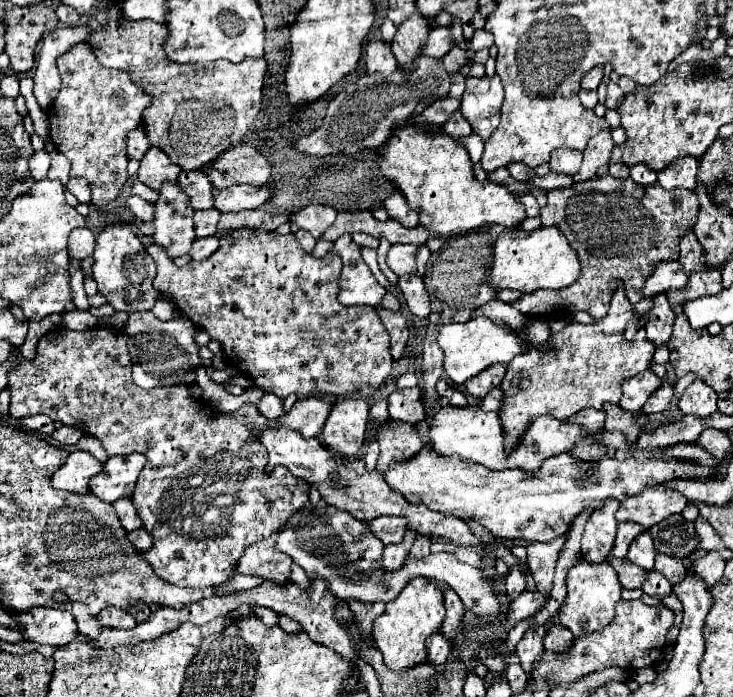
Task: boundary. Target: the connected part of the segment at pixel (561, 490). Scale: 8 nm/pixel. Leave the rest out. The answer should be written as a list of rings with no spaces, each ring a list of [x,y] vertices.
[[[423,448],[417,456],[417,460],[407,460],[403,464],[395,464],[387,470],[387,484],[395,490],[401,492],[409,502],[413,504],[425,504],[429,510],[437,510],[449,516],[457,518],[473,518],[481,526],[485,526],[493,536],[501,540],[537,540],[537,542],[549,542],[569,530],[573,524],[575,516],[583,512],[583,508],[599,508],[603,500],[607,498],[617,498],[625,500],[625,496],[639,494],[643,488],[655,486],[659,482],[673,480],[675,476],[705,476],[703,468],[695,468],[695,464],[679,464],[679,460],[643,460],[635,462],[631,458],[627,460],[617,460],[611,456],[605,456],[599,464],[593,464],[591,468],[577,462],[571,454],[559,454],[555,458],[547,458],[541,466],[539,472],[535,474],[525,474],[523,470],[489,470],[479,464],[471,464],[469,460],[455,458],[455,456],[437,456]]]

